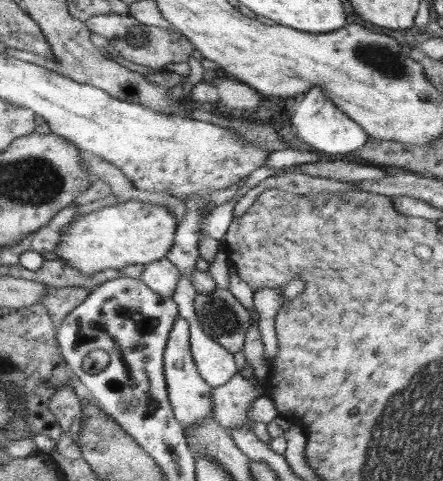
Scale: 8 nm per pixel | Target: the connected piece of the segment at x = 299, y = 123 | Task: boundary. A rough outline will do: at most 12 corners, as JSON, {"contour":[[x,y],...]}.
{"contour":[[323,93],[302,94],[290,117],[315,150],[353,153],[367,132]]}

